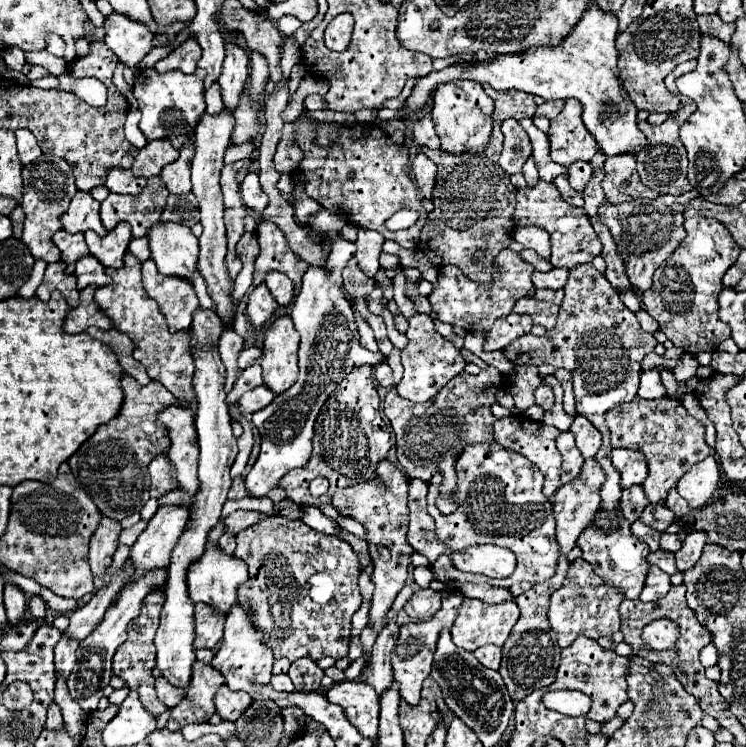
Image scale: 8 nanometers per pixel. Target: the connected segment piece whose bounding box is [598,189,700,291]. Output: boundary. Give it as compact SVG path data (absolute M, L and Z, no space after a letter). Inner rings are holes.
M692 189L688 193L682 193L680 197L660 195L654 201L628 201L620 205L602 203L598 207L598 219L610 229L612 239L616 241L618 253L624 259L626 275L634 289L646 291L652 285L654 271L674 253L674 249L686 237L682 213L688 203L686 199L692 199L692 197L700 197L700 195Z

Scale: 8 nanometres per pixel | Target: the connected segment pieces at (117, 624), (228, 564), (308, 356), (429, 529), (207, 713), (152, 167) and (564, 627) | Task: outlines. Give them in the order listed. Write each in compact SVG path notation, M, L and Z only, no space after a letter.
M166 567L164 569L156 569L150 571L148 575L140 577L136 583L128 585L120 597L116 599L116 603L106 611L104 619L96 625L96 629L78 645L78 663L76 663L76 671L72 671L72 675L68 677L68 691L72 695L72 699L86 711L92 713L98 707L100 697L104 695L104 687L110 683L112 677L112 657L116 653L116 649L124 643L126 639L126 625L140 613L140 603L144 599L144 595L148 595L152 591L152 587L160 587L160 583L166 583Z
M206 541L204 553L200 559L196 559L188 571L186 571L186 583L188 583L188 595L192 603L208 603L216 611L228 613L228 607L238 603L238 587L248 579L248 565L236 555L228 555L222 551L218 543Z
M326 207L316 211L308 221L312 235L318 235L322 243L330 247L330 253L324 261L324 267L308 265L302 277L300 293L294 297L294 303L290 309L294 327L300 333L298 381L288 391L276 395L268 407L252 415L252 423L256 425L262 437L260 455L252 465L250 473L244 477L246 493L252 497L268 495L288 471L302 467L302 463L310 459L316 415L326 403L326 399L336 391L344 375L348 375L348 371L354 371L362 365L378 365L384 361L380 353L366 351L360 345L354 311L344 295L342 269L356 253L356 243L344 239L342 235L344 225L346 225L346 215L340 213L338 209L326 209Z
M420 479L410 481L408 543L414 547L414 551L426 555L428 561L434 563L436 557L446 551L446 547L444 547L444 543L440 543L436 539L434 519L426 511L426 493L428 493L428 483L424 483Z
M196 661L192 669L192 691L188 691L188 699L182 699L180 705L176 705L170 711L170 719L166 723L168 731L180 731L188 723L208 721L212 717L214 709L214 693L224 683L224 677L220 671L216 671L212 665Z
M168 139L162 141L150 141L144 149L136 155L132 163L132 173L136 177L154 177L162 171L164 165L178 159L178 151L172 147Z
M584 559L572 561L564 585L552 593L548 607L548 621L552 631L556 633L558 645L568 647L578 635L598 639L616 633L620 629L620 615L618 615L620 601L622 601L620 591L616 591L610 583L604 583Z

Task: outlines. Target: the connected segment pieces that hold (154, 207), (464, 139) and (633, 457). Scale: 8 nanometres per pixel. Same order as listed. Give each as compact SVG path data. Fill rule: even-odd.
M148 179L146 187L138 195L118 195L110 193L100 207L102 225L110 231L120 221L128 221L132 225L134 237L144 237L146 229L156 223L164 211L168 199L168 191L162 187L160 179Z
M468 79L460 83L440 84L434 91L434 109L432 119L436 123L436 133L442 141L442 151L448 153L482 153L488 149L492 135L492 99L484 93L482 85Z
M616 447L612 451L612 465L620 471L622 489L644 483L644 479L648 475L648 465L646 465L644 455L640 451L634 451L634 449Z

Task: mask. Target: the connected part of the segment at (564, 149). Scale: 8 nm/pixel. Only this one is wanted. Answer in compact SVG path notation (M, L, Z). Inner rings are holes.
M568 99L562 113L550 121L550 155L556 163L566 167L574 161L590 161L598 151L598 143L584 127L580 113L580 103Z

